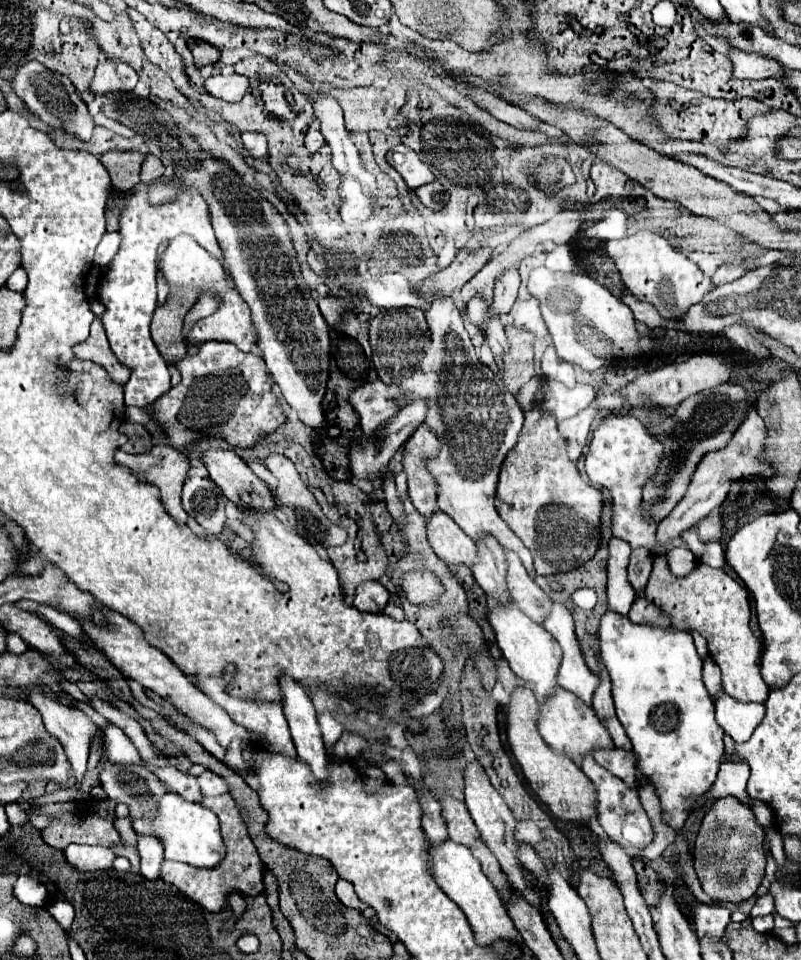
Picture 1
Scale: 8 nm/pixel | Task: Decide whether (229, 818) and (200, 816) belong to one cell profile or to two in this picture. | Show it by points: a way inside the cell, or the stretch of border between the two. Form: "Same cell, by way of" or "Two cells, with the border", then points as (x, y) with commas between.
Two cells, with the border (165, 859), (189, 863), (194, 867), (212, 868), (218, 865), (224, 858), (225, 845), (221, 836), (218, 816), (211, 809), (197, 802)

